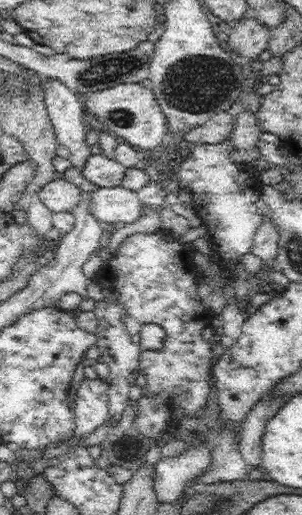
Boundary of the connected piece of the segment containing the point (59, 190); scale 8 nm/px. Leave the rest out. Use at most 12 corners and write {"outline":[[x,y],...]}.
{"outline":[[65,179],[53,180],[40,200],[53,214],[73,212],[83,192]]}

